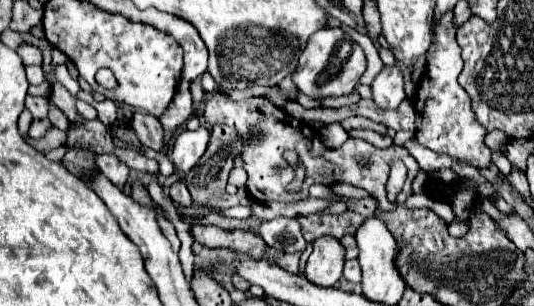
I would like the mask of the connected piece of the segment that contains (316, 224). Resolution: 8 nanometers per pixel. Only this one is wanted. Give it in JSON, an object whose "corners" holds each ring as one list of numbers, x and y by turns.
{"corners":[[327,210,315,212,313,218,297,218,301,224,303,236,307,242,313,242,325,234,331,234,335,238,343,238,345,234,355,234,355,230,361,226,363,216,355,212,343,212,343,214,329,214]]}

